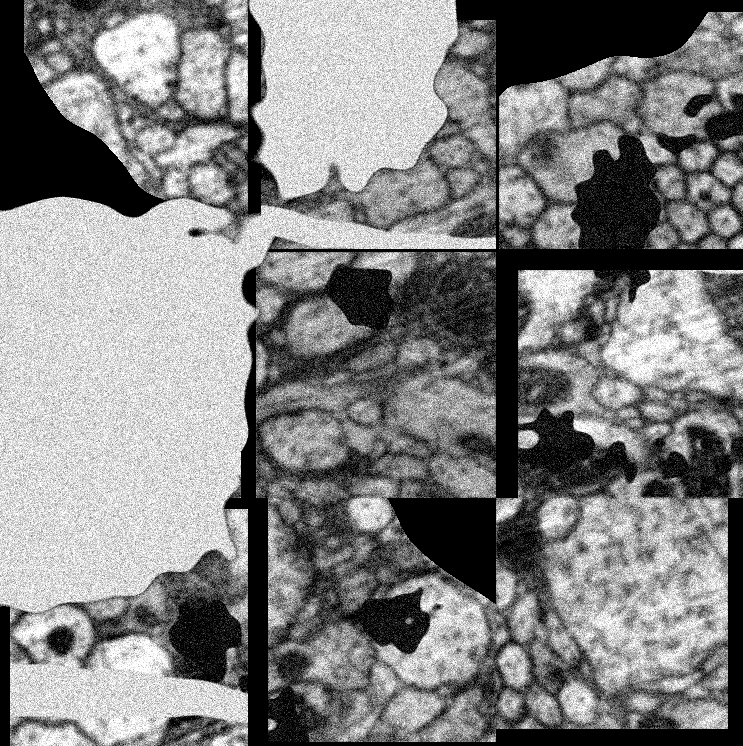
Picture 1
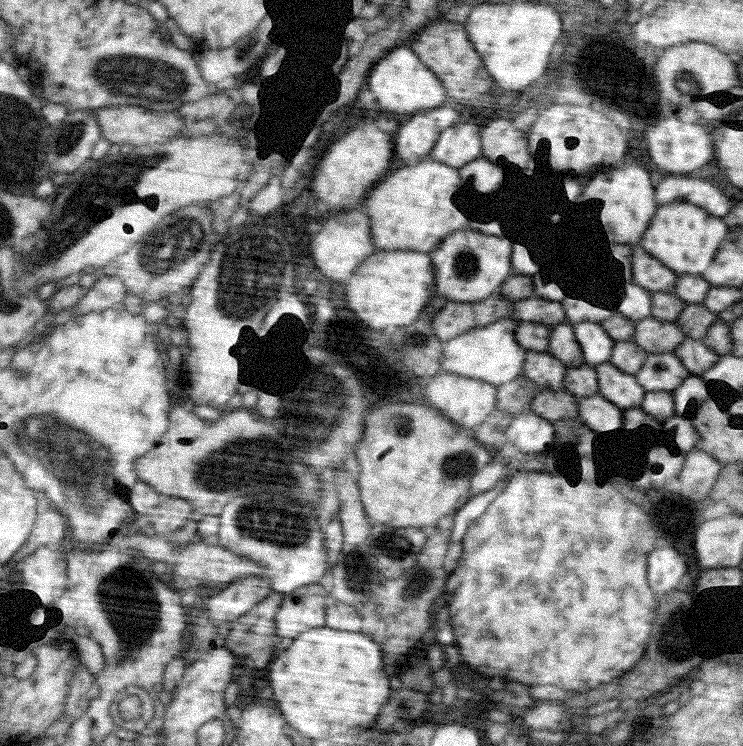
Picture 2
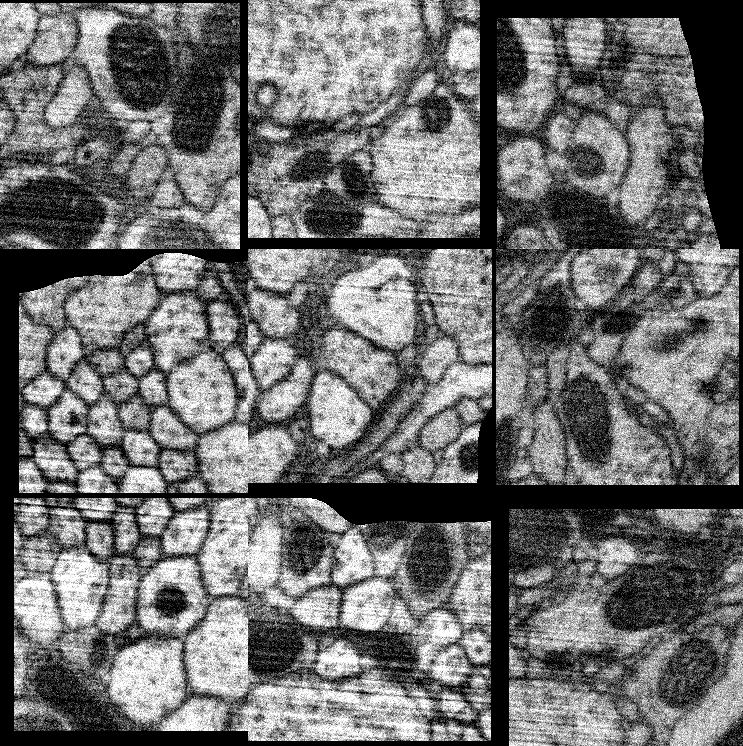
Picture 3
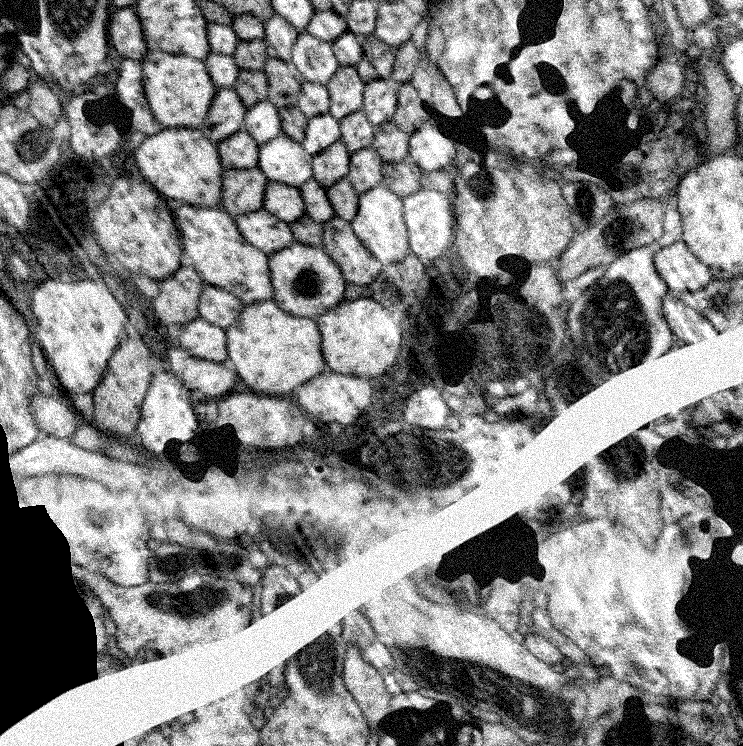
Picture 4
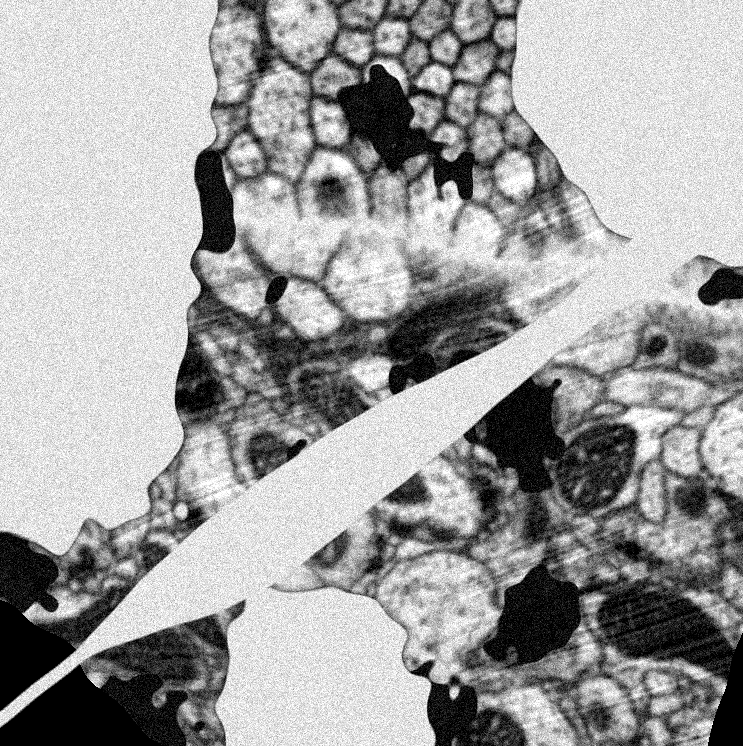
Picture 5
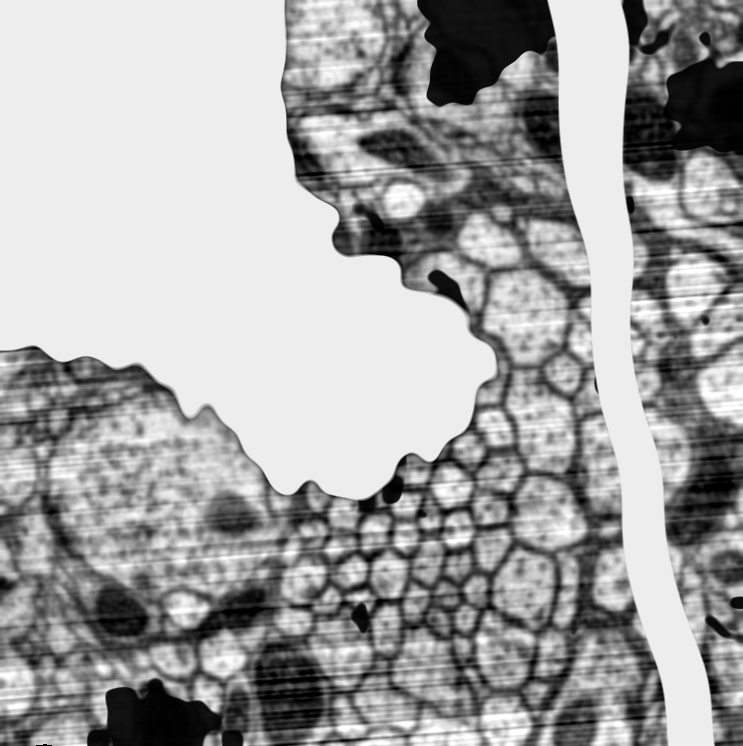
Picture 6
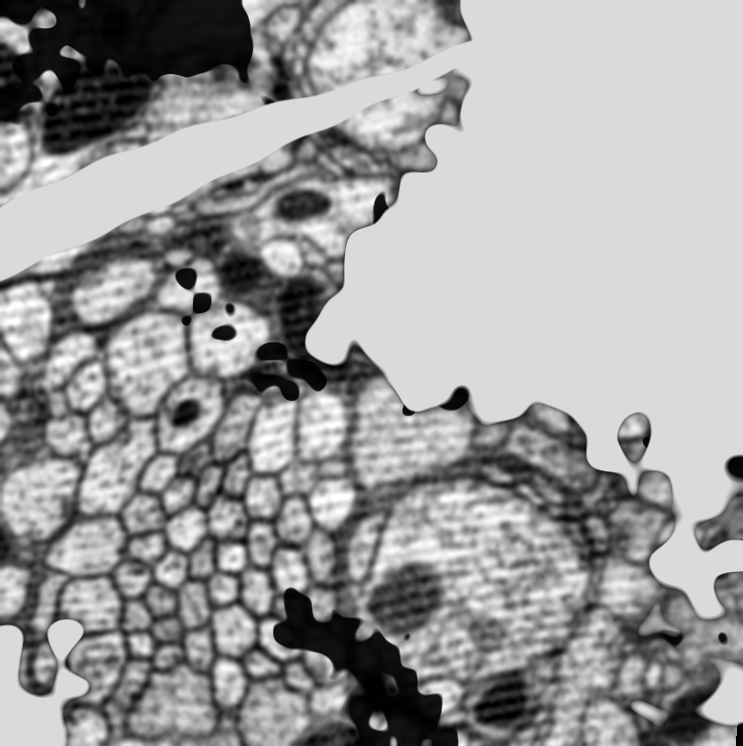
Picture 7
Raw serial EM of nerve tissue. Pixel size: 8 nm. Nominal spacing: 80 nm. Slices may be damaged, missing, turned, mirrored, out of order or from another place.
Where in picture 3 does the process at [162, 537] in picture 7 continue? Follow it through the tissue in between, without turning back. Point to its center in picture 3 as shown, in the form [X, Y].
[175, 464]

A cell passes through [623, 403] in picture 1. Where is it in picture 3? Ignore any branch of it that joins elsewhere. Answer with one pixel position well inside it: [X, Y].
[638, 736]

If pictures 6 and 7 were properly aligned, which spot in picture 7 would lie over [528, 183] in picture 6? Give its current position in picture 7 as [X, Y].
[156, 225]

